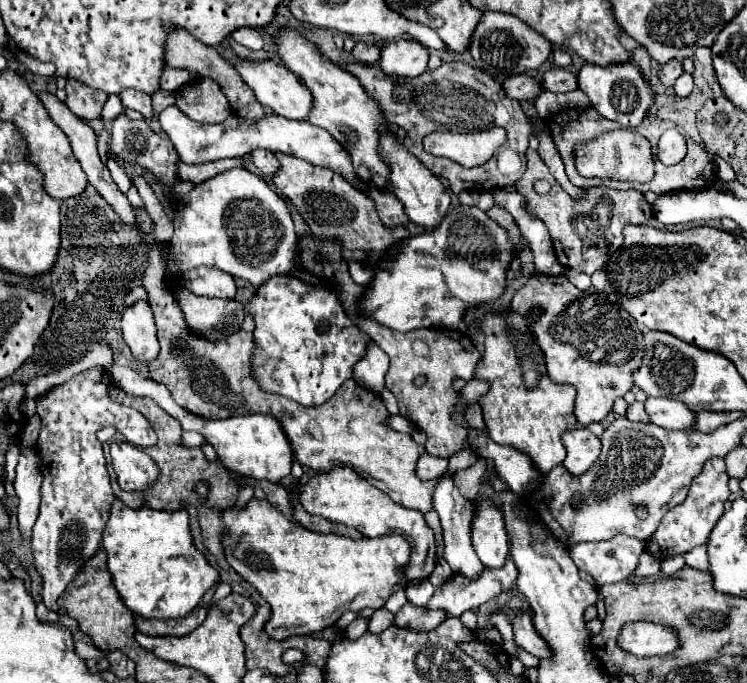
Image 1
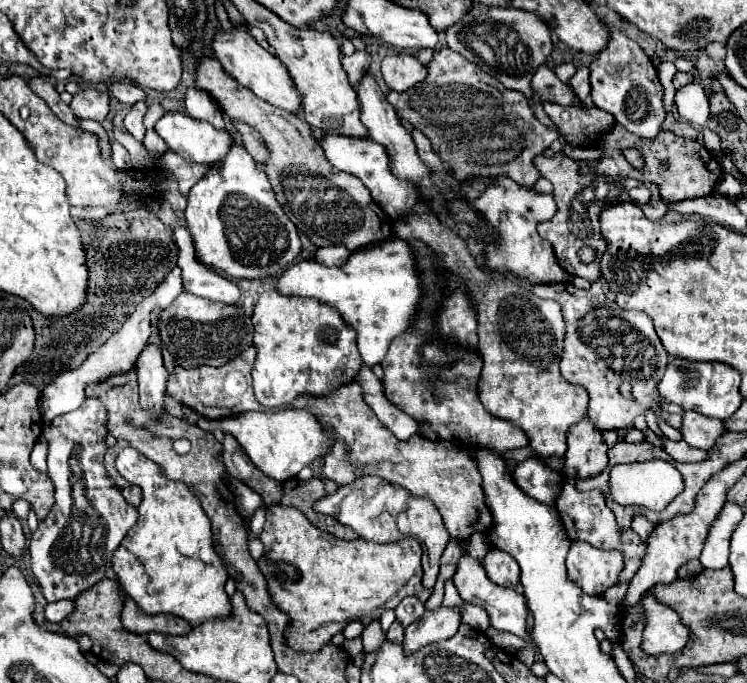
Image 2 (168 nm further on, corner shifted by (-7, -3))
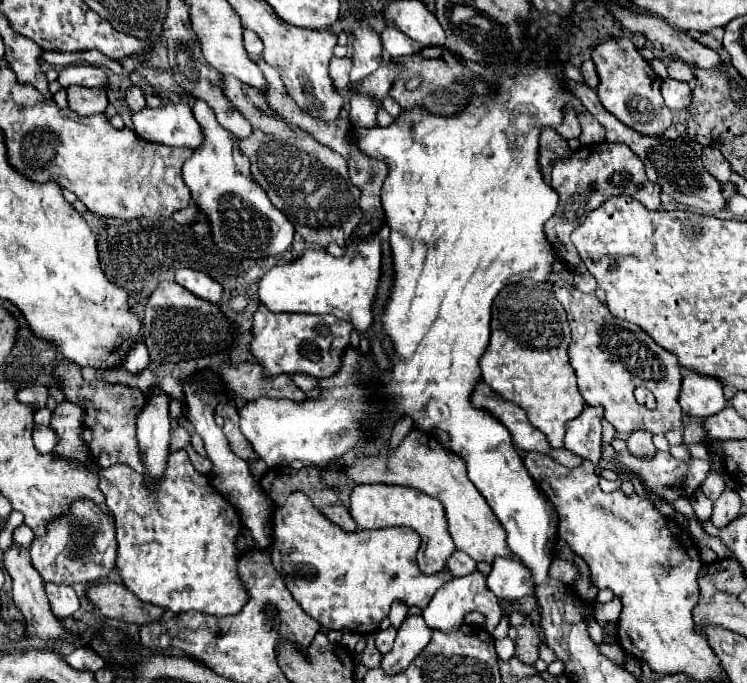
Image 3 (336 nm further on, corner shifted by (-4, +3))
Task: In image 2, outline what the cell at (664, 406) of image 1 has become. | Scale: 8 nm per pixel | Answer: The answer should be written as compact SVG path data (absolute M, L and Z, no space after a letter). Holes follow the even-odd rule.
M684 412L682 420L684 420L684 424L682 424L682 438L692 448L710 450L716 444L716 440L726 432L722 420L706 418L702 414Z

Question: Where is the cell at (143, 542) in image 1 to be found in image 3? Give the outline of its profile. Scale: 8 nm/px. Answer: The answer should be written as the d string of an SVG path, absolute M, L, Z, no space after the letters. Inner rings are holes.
M185 450L171 454L167 472L159 484L147 486L143 476L133 468L127 468L127 464L115 464L101 470L99 476L99 490L117 524L119 550L115 568L123 578L123 584L135 596L177 614L197 610L211 616L233 616L245 606L247 592L239 582L235 558L235 538L241 530L241 520L235 508L207 482L207 476L193 468Z

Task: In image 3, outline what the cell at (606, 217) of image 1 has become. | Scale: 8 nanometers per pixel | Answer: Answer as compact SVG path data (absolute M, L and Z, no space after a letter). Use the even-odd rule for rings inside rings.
M601 142L593 146L581 146L567 160L559 160L559 164L555 164L551 186L559 194L559 206L557 212L545 222L545 236L551 242L555 256L563 260L563 264L573 272L579 272L583 262L569 236L577 226L583 224L583 220L591 210L599 208L607 198L617 194L629 194L639 202L643 202L649 210L659 210L661 206L659 200L661 188L651 180L647 180L643 162L625 144Z

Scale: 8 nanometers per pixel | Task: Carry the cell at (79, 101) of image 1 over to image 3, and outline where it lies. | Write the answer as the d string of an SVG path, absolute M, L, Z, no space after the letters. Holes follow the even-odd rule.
M69 86L67 88L67 104L79 116L101 114L107 108L107 90L105 88Z

